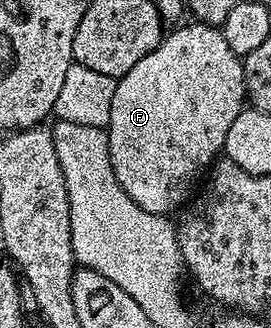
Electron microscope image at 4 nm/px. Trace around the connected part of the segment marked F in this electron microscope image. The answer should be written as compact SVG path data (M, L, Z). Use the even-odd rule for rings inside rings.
M180 24L175 27L180 29L172 33L170 30L141 63L116 80L113 91L113 107L106 128L113 171L125 195L150 213L174 214L192 196L197 182L222 154L225 135L229 135L233 119L245 108L247 88L243 82L242 60L225 43L216 26L190 24Z

